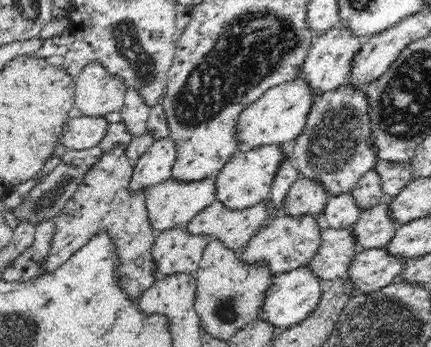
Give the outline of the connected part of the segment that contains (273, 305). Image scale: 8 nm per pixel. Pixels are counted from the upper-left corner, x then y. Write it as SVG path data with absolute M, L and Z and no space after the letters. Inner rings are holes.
M308 264L286 273L275 274L270 289L266 291L262 317L278 329L298 325L318 308L322 293L322 279Z

